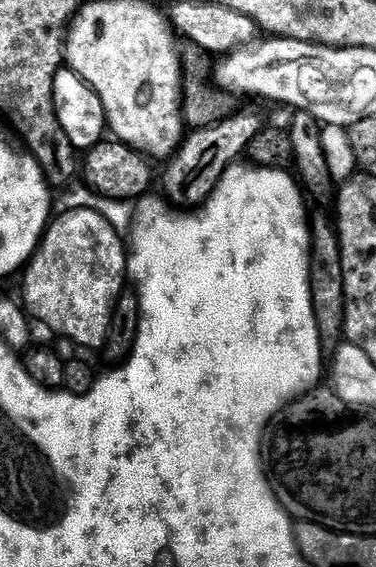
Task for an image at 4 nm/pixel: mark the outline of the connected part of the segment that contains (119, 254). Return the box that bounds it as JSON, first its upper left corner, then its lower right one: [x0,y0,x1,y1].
[22,207,129,349]

